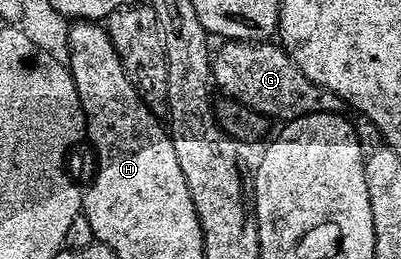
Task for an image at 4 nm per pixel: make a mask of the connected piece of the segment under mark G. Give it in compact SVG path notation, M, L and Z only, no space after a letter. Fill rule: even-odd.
M226 41L221 46L222 48L219 51L217 48L212 55L212 83L217 90L218 87L222 90L223 96L234 99L238 103L252 108L253 111L259 111L271 120L289 121L316 113L339 114L340 108L343 106L342 98L336 93L332 93L332 89L324 89L324 85L316 85L311 79L304 77L304 73L294 64L292 57L287 55L286 50L277 42Z

